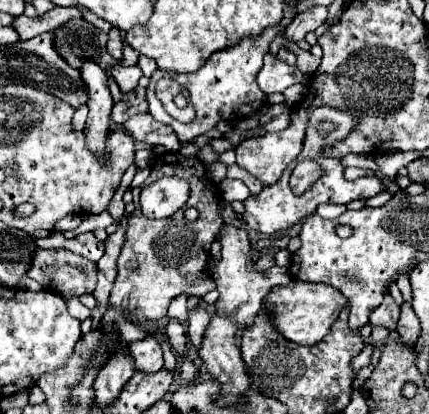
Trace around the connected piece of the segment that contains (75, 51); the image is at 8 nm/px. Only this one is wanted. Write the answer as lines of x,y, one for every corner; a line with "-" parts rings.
72,19
52,33
56,37
58,53
68,61
68,65
74,65
76,69
80,69
82,61
86,59
96,61
102,69
118,63
106,53
108,35
84,19

